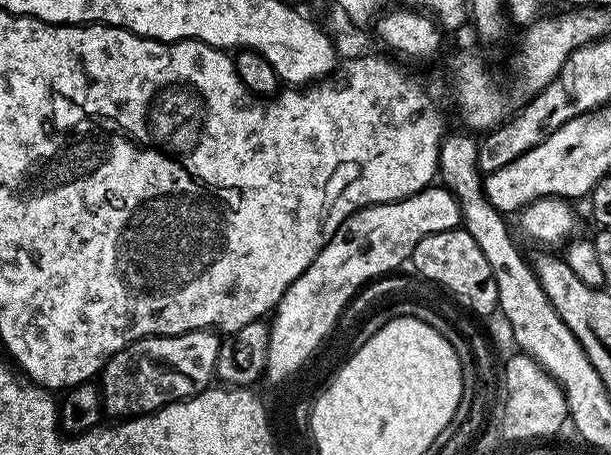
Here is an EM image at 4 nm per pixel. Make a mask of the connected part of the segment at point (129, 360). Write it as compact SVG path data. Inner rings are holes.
M209 329L181 335L150 335L123 347L108 358L98 376L103 410L123 421L137 415L148 415L167 403L183 401L207 391L216 379L221 342L221 336Z

